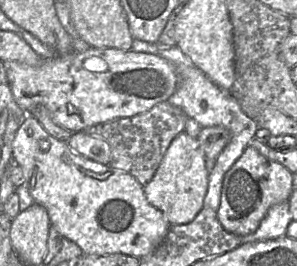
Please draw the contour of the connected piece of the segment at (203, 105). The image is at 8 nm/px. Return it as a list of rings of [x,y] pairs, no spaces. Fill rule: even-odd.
[[[178,47],[160,48],[158,55],[173,65],[178,77],[177,88],[174,94],[169,97],[168,102],[182,109],[188,118],[194,119],[202,128],[224,127],[231,134],[229,143],[216,158],[215,166],[209,174],[208,190],[204,198],[204,207],[217,212],[221,201],[224,176],[250,141],[256,137],[259,130],[258,124],[241,110],[231,92],[226,92],[212,83]]]

